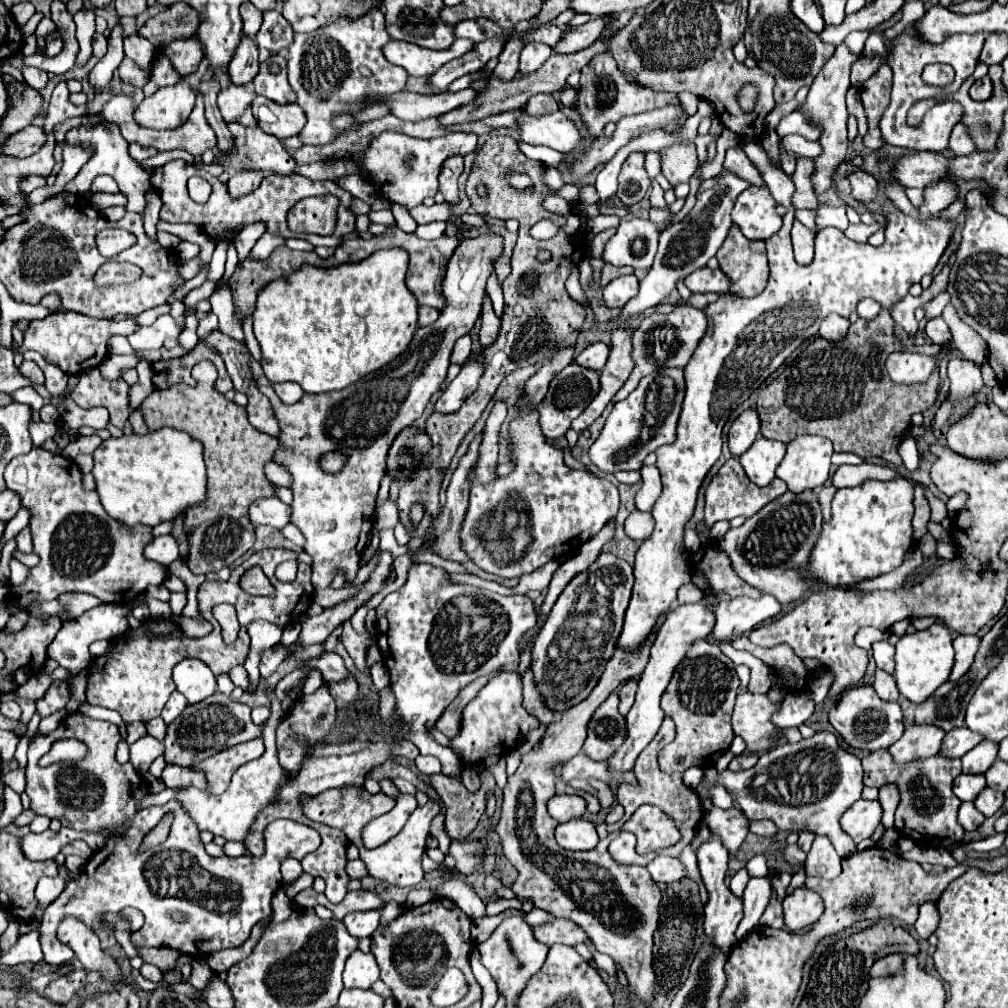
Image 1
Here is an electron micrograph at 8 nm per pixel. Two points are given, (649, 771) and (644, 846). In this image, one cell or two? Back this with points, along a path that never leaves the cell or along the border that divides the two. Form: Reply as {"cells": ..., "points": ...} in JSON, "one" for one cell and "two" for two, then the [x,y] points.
{"cells":"two","points":[[621,823],[627,822],[642,805],[652,804],[659,806],[660,809],[663,809],[675,821],[679,829],[680,840],[673,846]]}

